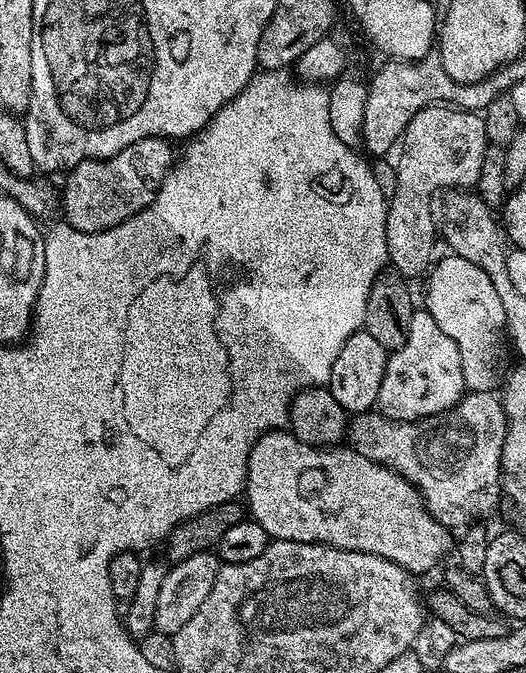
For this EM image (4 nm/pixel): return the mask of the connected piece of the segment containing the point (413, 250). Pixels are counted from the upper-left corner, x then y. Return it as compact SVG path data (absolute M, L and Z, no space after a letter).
M438 103L418 110L414 118L410 118L398 148L400 165L396 168L396 197L388 200L386 214L388 264L401 277L413 278L412 276L420 275L423 277L429 271L434 260L432 251L436 248L436 240L438 244L438 220L434 215L434 204L432 208L432 195L440 191L443 193L445 190L468 190L476 185L478 174L482 174L482 158L486 154L488 145L484 117L479 111Z

